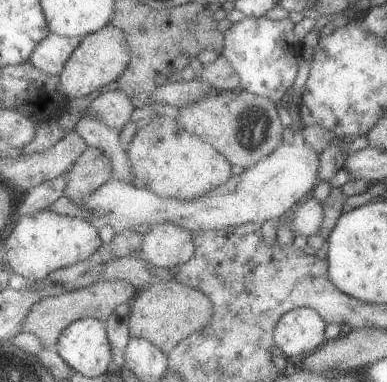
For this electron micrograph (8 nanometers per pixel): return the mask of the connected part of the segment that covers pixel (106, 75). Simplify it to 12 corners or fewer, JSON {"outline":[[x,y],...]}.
{"outline":[[110,23],[86,35],[60,75],[67,99],[122,77],[132,45]]}

